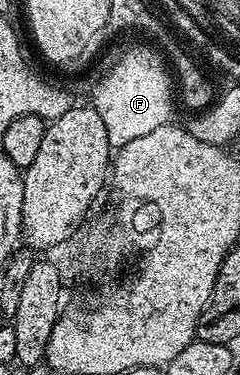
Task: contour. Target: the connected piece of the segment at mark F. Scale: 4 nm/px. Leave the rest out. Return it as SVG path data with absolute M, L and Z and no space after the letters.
M134 47L126 51L110 67L110 72L94 87L92 106L100 118L104 120L104 129L108 129L108 141L111 148L117 149L128 145L128 141L136 141L136 137L144 137L144 133L152 133L152 129L160 129L160 125L171 122L174 111L175 92L172 89L172 75L166 72L162 59L150 47Z

